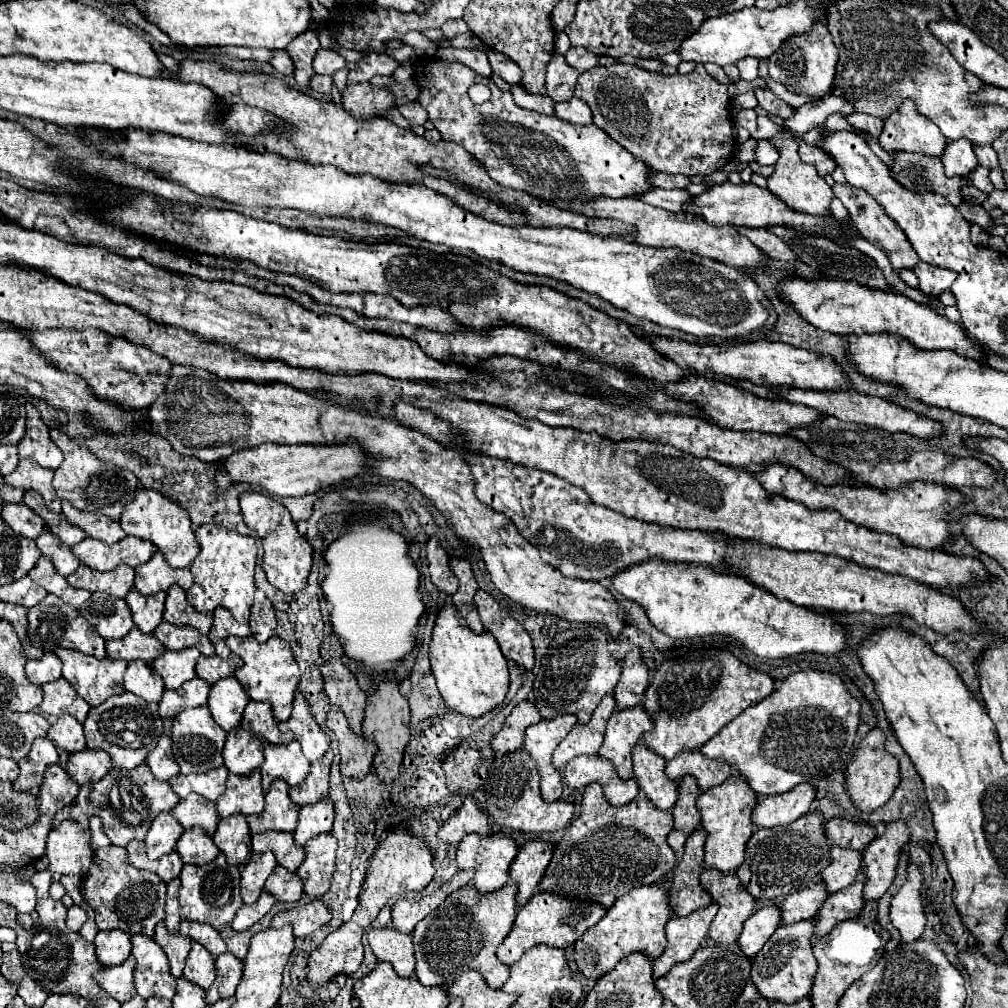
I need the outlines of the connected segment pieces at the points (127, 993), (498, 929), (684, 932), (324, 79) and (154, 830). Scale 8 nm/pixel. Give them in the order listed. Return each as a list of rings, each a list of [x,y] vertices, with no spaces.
[[[131,957],[117,965],[117,967],[105,967],[101,971],[95,973],[95,981],[111,995],[115,997],[117,1001],[125,1003],[129,1001],[137,991],[135,991],[135,985],[133,985],[133,969],[135,969],[135,963]]]
[[[509,883],[483,897],[477,895],[473,885],[449,893],[447,899],[413,929],[417,979],[425,985],[449,987],[449,983],[453,983],[459,973],[477,969],[491,989],[501,989],[509,979],[509,965],[501,963],[495,951],[509,935],[517,917],[515,895],[517,883]]]
[[[713,901],[709,903],[709,907],[693,911],[693,915],[673,917],[667,923],[667,947],[661,957],[653,961],[655,977],[663,977],[675,965],[675,961],[687,961],[693,957],[693,953],[707,937],[709,925],[717,915],[717,909],[719,905],[717,901]]]
[[[313,75],[311,83],[309,83],[309,87],[313,91],[321,93],[321,95],[329,95],[331,93],[331,85],[333,85],[333,81],[331,81],[329,75]]]
[[[173,813],[157,815],[157,819],[153,819],[151,829],[145,837],[149,859],[159,859],[159,857],[171,853],[183,831],[185,829],[181,827],[181,823],[177,823],[177,819],[173,819]]]

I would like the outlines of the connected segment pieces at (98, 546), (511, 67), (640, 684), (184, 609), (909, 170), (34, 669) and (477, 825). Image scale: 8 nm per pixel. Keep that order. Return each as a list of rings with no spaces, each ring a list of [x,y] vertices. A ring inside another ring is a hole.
[[[127,535],[115,545],[105,545],[93,537],[87,537],[81,543],[73,545],[71,551],[73,555],[79,557],[83,565],[95,571],[109,571],[115,569],[117,565],[129,565],[129,567],[143,565],[157,553],[157,547],[153,547],[153,543],[149,541]]]
[[[489,51],[489,65],[491,65],[493,73],[497,73],[509,85],[519,85],[521,69],[509,57],[505,57],[505,55],[497,53],[497,51]]]
[[[629,651],[623,659],[621,679],[613,691],[617,709],[639,705],[643,701],[647,685],[649,685],[649,667],[641,659],[639,651]]]
[[[169,587],[163,619],[177,625],[191,625],[199,629],[203,635],[209,633],[211,623],[213,623],[211,613],[199,613],[185,601],[185,591],[181,587]]]
[[[893,153],[895,165],[891,167],[891,175],[905,189],[925,193],[933,191],[949,199],[951,205],[959,207],[961,203],[961,177],[947,177],[939,159],[911,153]]]
[[[45,653],[39,661],[27,661],[25,671],[31,683],[45,685],[61,677],[61,659],[57,659],[55,653]]]
[[[467,797],[463,805],[451,815],[439,829],[437,837],[445,843],[457,845],[465,835],[477,833],[477,835],[487,835],[489,833],[489,815],[475,803],[473,797]]]

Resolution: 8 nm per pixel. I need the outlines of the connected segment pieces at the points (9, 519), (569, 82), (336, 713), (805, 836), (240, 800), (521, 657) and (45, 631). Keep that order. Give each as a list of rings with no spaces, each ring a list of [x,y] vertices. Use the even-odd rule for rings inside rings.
[[[3,503],[3,521],[27,539],[37,539],[45,529],[45,521],[25,503]]]
[[[555,53],[547,65],[547,95],[553,101],[569,101],[575,91],[579,71],[567,65],[565,57]]]
[[[331,707],[327,713],[327,727],[335,733],[341,753],[341,773],[347,777],[365,777],[371,771],[377,745],[363,735],[355,735],[341,709]]]
[[[813,811],[789,825],[757,829],[747,841],[745,861],[735,873],[755,899],[773,901],[781,897],[783,901],[793,891],[801,891],[801,887],[821,881],[821,871],[829,865],[829,849],[823,829],[823,813]]]
[[[253,771],[253,775],[229,775],[227,787],[223,795],[217,799],[217,811],[219,817],[229,817],[233,813],[245,813],[245,815],[257,815],[263,811],[265,793],[261,787],[261,775],[259,771]]]
[[[483,589],[477,591],[475,595],[475,605],[479,609],[481,621],[489,633],[495,635],[503,655],[517,665],[531,669],[535,659],[533,659],[533,643],[529,633],[521,623],[517,623],[505,607],[501,607],[489,593]]]
[[[47,595],[41,603],[37,603],[37,607],[29,609],[29,639],[35,647],[43,651],[55,651],[59,647],[67,647],[93,655],[97,659],[105,657],[105,639],[101,639],[101,635],[97,635],[97,631],[93,631],[89,623],[85,623],[85,619],[77,609],[61,601],[57,595]]]

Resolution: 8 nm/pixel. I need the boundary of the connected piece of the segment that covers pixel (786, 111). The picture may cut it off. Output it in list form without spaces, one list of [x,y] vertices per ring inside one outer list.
[[[757,89],[755,91],[755,97],[757,97],[757,101],[759,101],[759,107],[763,107],[767,113],[771,113],[771,115],[779,115],[779,117],[783,117],[783,119],[789,119],[793,113],[795,113],[795,109],[791,107],[791,105],[787,105],[785,101],[781,101],[773,91],[769,91],[769,89]]]

